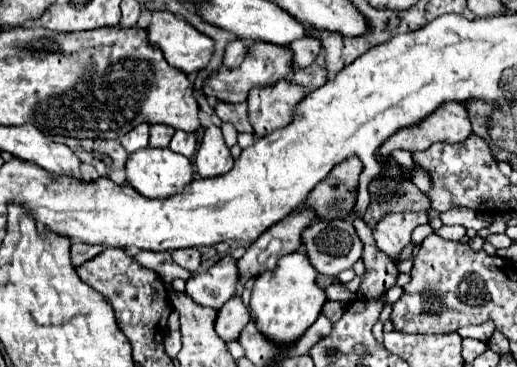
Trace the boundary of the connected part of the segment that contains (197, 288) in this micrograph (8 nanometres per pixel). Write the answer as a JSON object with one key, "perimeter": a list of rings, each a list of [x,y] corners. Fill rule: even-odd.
{"perimeter":[[[224,256],[210,270],[194,274],[186,282],[186,294],[194,298],[196,304],[220,310],[236,292],[238,268],[236,260]]]}

